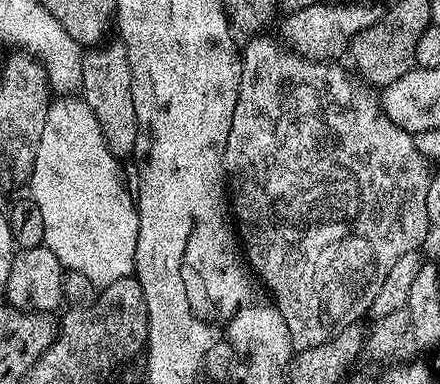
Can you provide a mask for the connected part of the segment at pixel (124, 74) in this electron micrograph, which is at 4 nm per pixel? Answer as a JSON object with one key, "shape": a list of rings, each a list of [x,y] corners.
{"shape":[[[114,41],[110,47],[98,46],[84,56],[81,91],[85,103],[95,113],[99,121],[99,129],[103,133],[103,141],[107,141],[107,149],[119,161],[128,160],[137,144],[137,118],[135,117],[135,97],[131,97],[131,65],[125,56],[125,44]]]}

